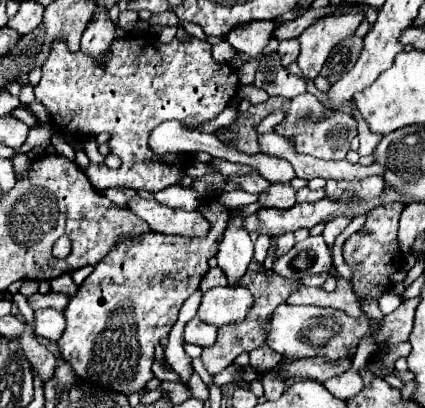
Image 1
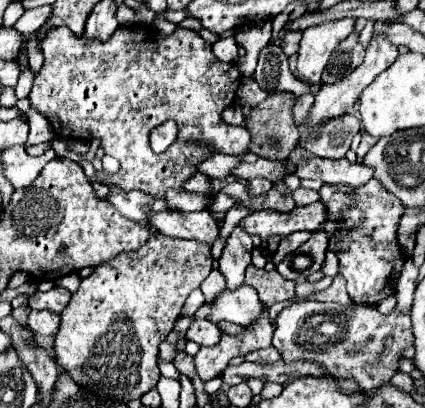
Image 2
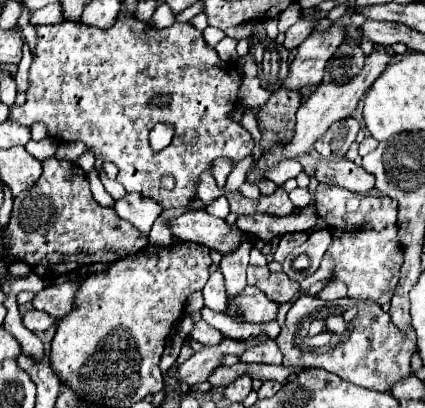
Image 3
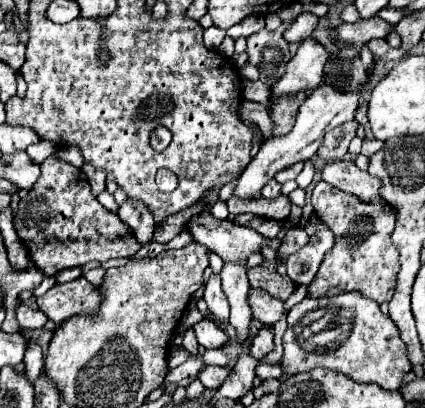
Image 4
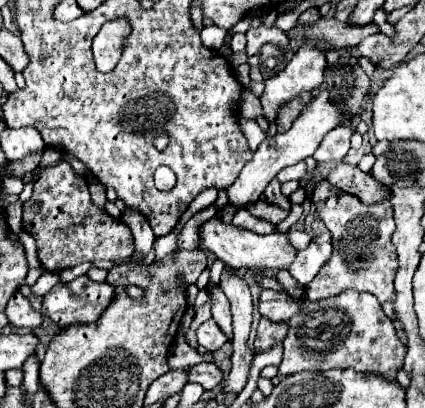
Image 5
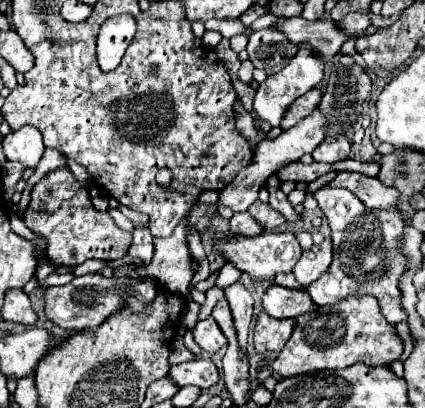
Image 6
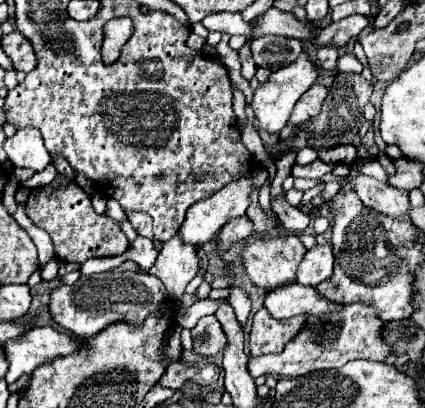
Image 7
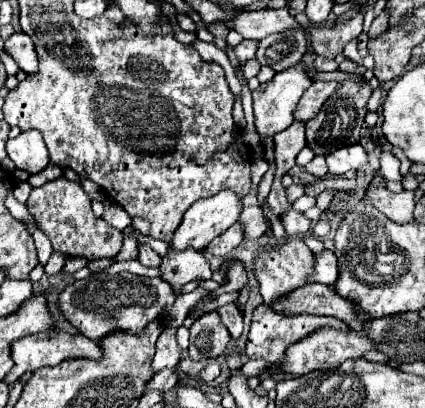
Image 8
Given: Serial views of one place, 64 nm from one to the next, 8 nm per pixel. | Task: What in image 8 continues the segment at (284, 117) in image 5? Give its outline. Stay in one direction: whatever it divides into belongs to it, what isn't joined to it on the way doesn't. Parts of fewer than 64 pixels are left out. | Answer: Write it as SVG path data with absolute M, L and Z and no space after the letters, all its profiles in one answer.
M312 82L312 86L302 94L298 106L296 106L296 112L294 112L294 120L310 120L314 118L322 104L334 94L338 92L338 84L336 82Z

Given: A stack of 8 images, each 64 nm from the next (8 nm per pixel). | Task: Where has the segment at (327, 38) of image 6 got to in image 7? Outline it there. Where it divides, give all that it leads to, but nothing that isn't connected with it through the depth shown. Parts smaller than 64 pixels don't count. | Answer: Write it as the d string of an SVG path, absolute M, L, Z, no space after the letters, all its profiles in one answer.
M268 8L264 14L256 16L252 22L252 36L250 40L254 40L254 36L264 36L264 34L280 34L280 36L292 36L298 40L312 40L312 32L310 32L310 24L302 24L294 18L294 14L290 12L282 12L278 8Z

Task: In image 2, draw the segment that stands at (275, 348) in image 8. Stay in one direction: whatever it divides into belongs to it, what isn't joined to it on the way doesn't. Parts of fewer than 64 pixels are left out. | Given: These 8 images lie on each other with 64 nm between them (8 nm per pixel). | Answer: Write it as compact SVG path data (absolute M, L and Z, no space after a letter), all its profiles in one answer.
M272 346L272 348L266 348L266 350L254 350L254 352L246 354L244 360L248 360L248 362L258 362L258 364L272 364L272 362L282 360L282 356L280 356L278 350Z

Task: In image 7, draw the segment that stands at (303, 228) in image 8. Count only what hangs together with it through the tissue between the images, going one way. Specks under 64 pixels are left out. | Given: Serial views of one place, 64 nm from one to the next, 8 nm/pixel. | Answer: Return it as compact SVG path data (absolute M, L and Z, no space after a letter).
M284 196L278 198L278 200L272 200L272 208L274 208L274 212L278 214L282 226L284 226L288 232L300 234L300 232L304 232L304 230L308 228L308 224L310 224L310 216L304 214L302 210L298 210L298 208L290 206L290 204L284 200Z

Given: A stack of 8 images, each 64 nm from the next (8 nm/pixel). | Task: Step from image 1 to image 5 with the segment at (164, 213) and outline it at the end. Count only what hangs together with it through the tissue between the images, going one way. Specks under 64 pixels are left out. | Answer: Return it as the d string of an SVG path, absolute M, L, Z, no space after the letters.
M210 220L200 226L200 236L204 246L216 254L224 264L232 268L248 268L252 272L274 272L274 270L288 270L292 260L296 258L296 248L288 242L288 234L272 232L266 236L246 232L242 228L232 228L232 224L224 224L222 220Z

